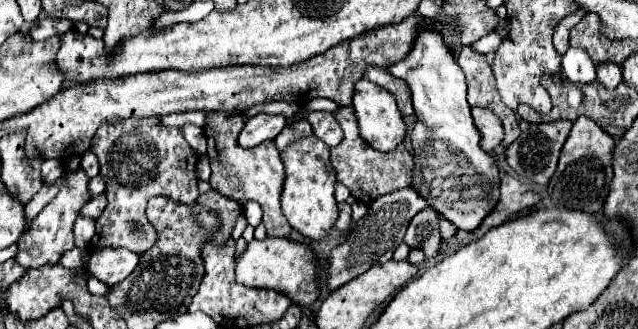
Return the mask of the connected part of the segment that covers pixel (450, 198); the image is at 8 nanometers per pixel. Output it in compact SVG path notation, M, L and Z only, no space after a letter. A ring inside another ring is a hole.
M423 29L411 53L387 69L391 75L407 81L417 111L417 123L411 133L415 155L413 187L455 227L463 231L477 229L499 201L501 177L495 159L481 149L481 133L471 119L467 81L461 67L453 53L447 51L443 37L433 29ZM449 181L453 181L453 187Z

